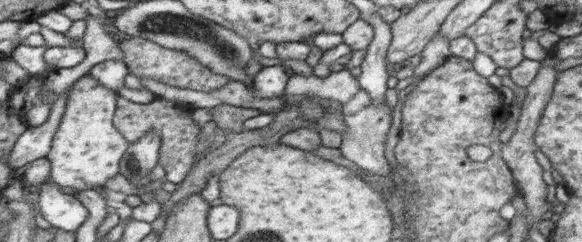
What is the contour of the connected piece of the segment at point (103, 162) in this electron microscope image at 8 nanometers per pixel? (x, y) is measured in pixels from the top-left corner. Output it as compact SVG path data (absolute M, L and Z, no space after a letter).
M89 74L76 80L73 85L47 159L51 163L51 181L79 193L94 187L104 188L107 181L116 177L130 143L113 124L117 93Z

